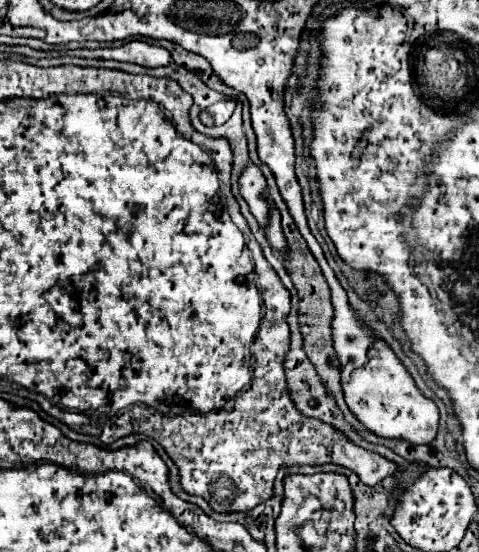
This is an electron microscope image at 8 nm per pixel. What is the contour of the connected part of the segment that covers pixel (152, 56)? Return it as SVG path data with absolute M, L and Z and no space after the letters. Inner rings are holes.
M127 42L119 48L105 48L97 50L99 58L111 58L119 62L133 62L145 68L157 68L157 66L167 66L171 62L171 54L165 48L151 46L145 42Z

